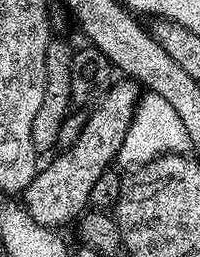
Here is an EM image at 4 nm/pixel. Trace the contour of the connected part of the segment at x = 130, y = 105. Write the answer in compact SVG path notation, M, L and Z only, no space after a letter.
M122 77L119 80L119 83L118 80L111 82L110 88L106 90L106 96L94 108L84 129L80 129L80 137L76 137L74 144L59 150L53 156L55 159L46 168L43 166L27 185L24 206L32 221L58 229L61 228L61 223L74 218L77 220L87 210L92 185L117 160L118 150L126 136L126 130L130 128L134 110L138 108L139 84L129 77Z

